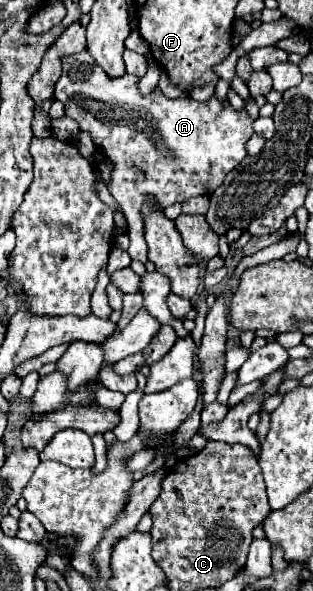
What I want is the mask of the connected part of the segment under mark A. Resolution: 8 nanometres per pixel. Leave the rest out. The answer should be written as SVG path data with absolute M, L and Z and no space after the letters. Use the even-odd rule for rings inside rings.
M87 50L63 58L63 76L55 84L55 100L65 106L65 116L69 114L83 132L91 134L95 146L111 160L111 180L107 188L111 196L119 202L127 226L129 226L129 256L131 260L147 262L147 244L145 244L145 222L141 206L145 202L155 202L157 210L163 210L171 204L185 202L193 196L209 196L225 180L225 176L247 156L245 144L253 136L253 118L245 110L235 110L225 100L221 102L215 94L207 102L197 102L191 96L185 98L167 98L159 88L149 94L139 92L139 76L123 74L119 78L109 78L101 70L101 80L97 80L97 64Z

